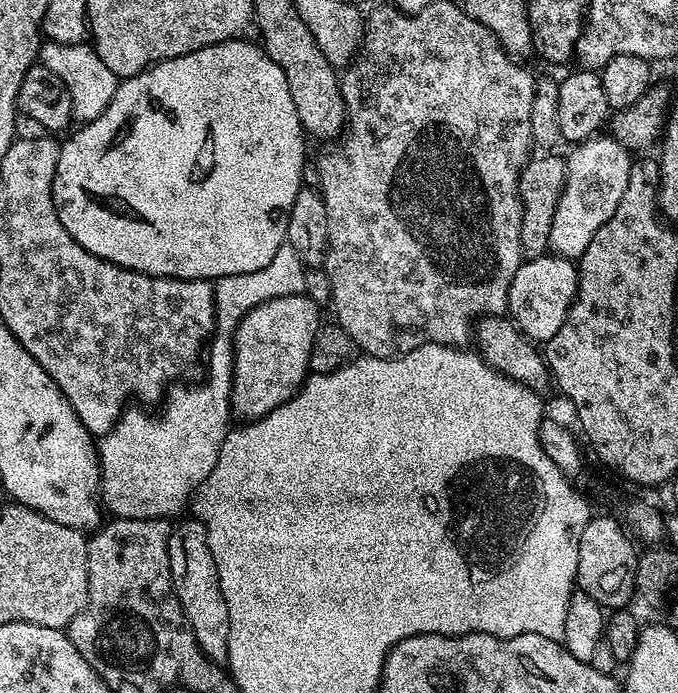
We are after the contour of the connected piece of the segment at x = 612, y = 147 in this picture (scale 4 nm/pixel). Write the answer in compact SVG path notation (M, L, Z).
M597 134L583 144L575 145L571 151L566 156L568 169L562 198L558 198L558 210L554 210L550 248L555 255L576 262L586 246L590 246L590 238L594 238L614 210L618 210L618 202L622 202L622 193L626 190L626 178L630 178L633 157L629 149L608 134Z

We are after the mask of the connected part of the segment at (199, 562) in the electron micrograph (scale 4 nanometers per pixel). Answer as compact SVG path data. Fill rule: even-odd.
M195 518L184 520L180 525L177 523L170 534L168 553L172 585L184 611L186 626L194 634L206 658L223 665L230 646L230 610L226 610L226 598L222 598L218 566L214 566L214 554L208 545L204 525Z

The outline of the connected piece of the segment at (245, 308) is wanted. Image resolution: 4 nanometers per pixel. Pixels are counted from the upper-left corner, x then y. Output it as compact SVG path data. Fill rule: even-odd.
M286 242L278 250L278 254L274 254L274 258L270 258L267 266L262 266L262 270L254 270L250 274L230 274L223 276L214 281L216 289L216 331L210 337L210 343L206 348L206 364L208 360L208 377L201 384L192 384L189 388L180 388L184 386L173 386L168 389L166 399L163 401L162 407L159 409L160 416L155 416L155 411L145 410L140 406L125 407L124 413L120 415L116 425L104 436L98 440L98 455L100 457L100 486L99 495L102 497L102 504L105 509L112 511L113 517L121 520L162 520L172 518L175 512L180 512L183 508L189 507L190 501L195 496L196 491L202 486L202 482L206 482L206 478L210 478L210 472L214 470L214 462L218 462L218 450L222 450L222 442L226 438L226 434L230 430L228 419L233 419L232 411L232 367L234 366L234 354L232 353L232 338L236 335L236 328L242 322L242 318L246 314L250 314L250 310L254 310L254 306L258 306L262 302L266 302L270 298L286 298L287 296L298 296L304 292L306 286L306 265L298 258L298 254Z

